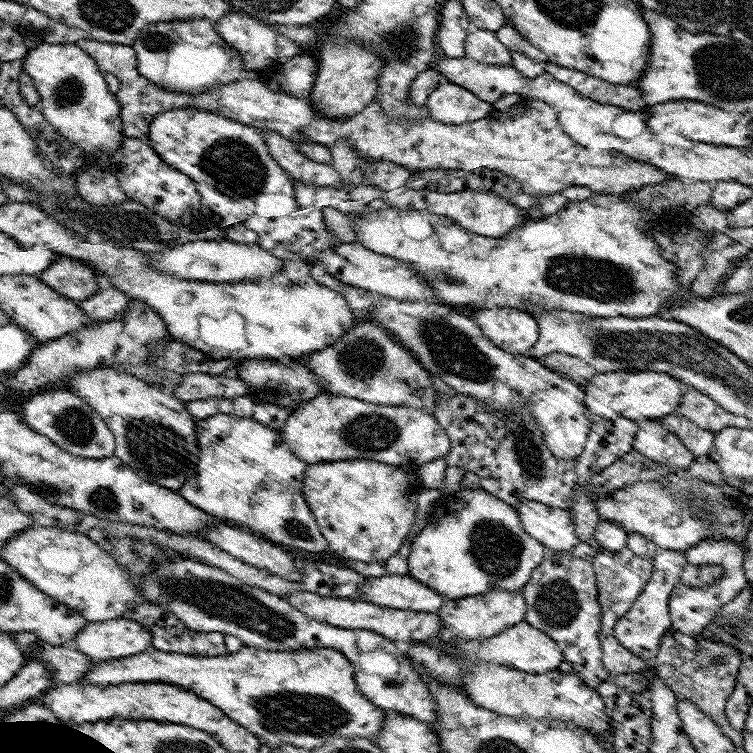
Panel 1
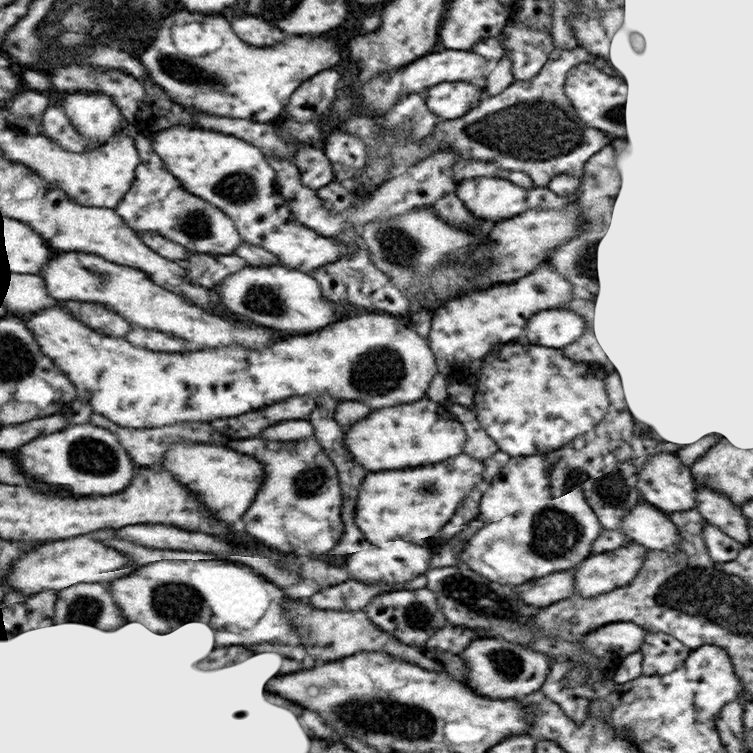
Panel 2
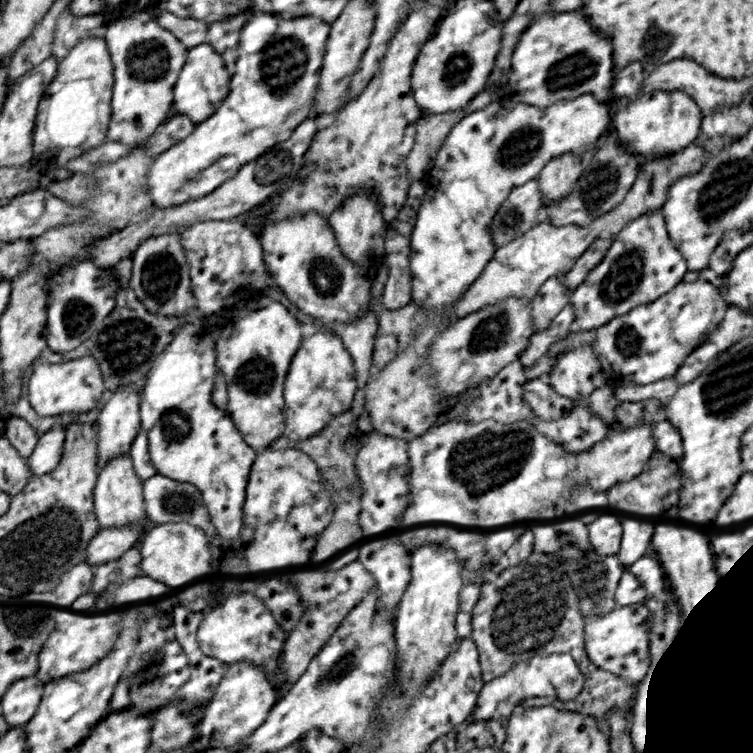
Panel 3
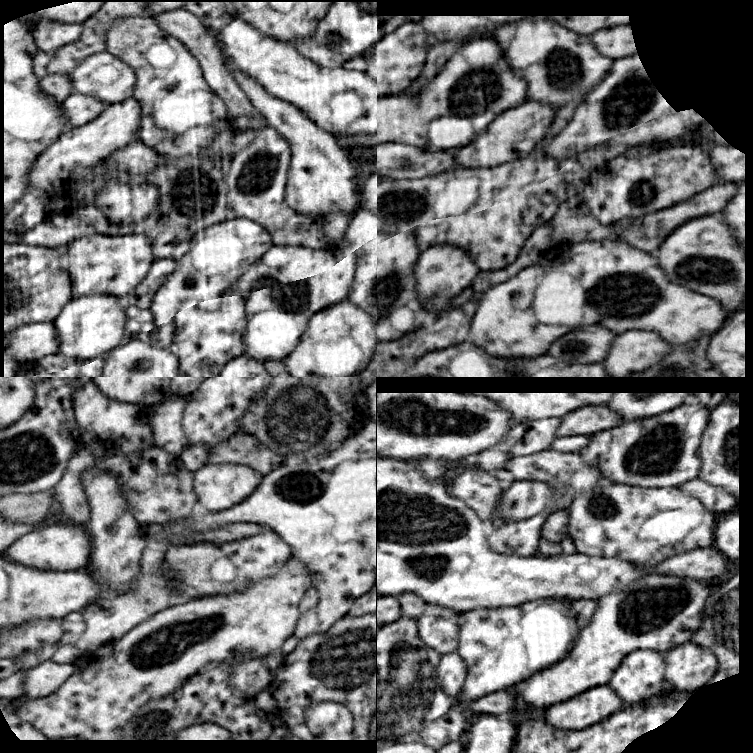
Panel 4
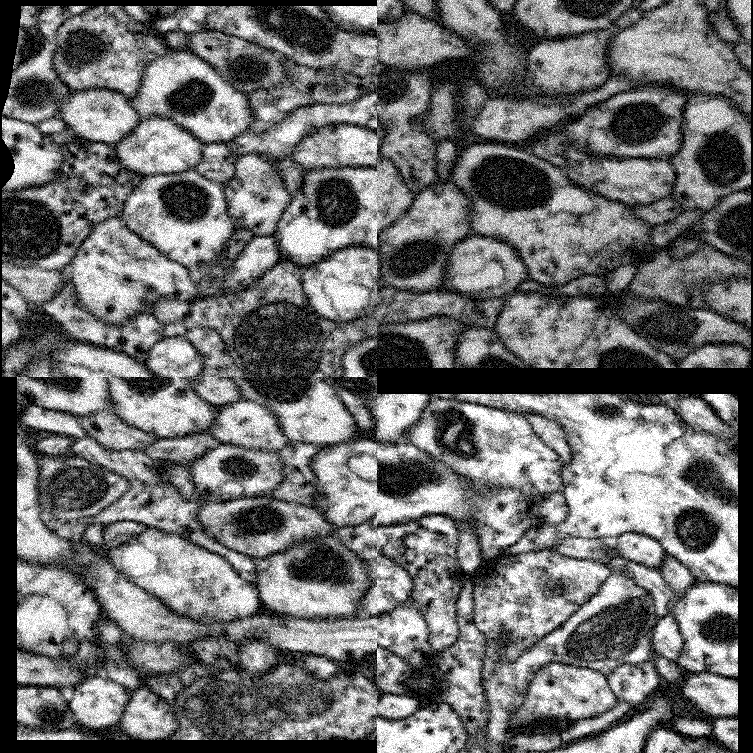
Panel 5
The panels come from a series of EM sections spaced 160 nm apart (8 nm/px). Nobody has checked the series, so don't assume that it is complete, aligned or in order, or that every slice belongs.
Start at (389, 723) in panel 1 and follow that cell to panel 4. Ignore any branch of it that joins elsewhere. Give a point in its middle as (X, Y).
(104, 76)

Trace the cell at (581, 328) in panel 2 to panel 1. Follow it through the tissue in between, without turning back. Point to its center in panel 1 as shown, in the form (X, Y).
(515, 330)

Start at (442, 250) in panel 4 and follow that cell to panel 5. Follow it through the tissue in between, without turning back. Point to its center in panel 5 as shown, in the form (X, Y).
(471, 251)

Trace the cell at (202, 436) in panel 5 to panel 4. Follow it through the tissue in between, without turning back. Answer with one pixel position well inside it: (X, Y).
(587, 421)

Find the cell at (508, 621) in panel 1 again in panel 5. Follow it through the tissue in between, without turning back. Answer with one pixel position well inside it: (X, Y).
(158, 145)

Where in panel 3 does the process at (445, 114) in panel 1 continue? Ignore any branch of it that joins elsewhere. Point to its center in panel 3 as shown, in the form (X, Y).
(604, 533)

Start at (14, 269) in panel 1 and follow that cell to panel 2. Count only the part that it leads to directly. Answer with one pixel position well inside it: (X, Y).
(26, 295)

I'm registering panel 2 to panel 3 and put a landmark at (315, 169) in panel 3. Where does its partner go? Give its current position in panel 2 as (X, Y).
(232, 533)

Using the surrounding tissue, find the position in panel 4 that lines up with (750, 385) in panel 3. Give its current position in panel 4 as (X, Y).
(669, 611)

